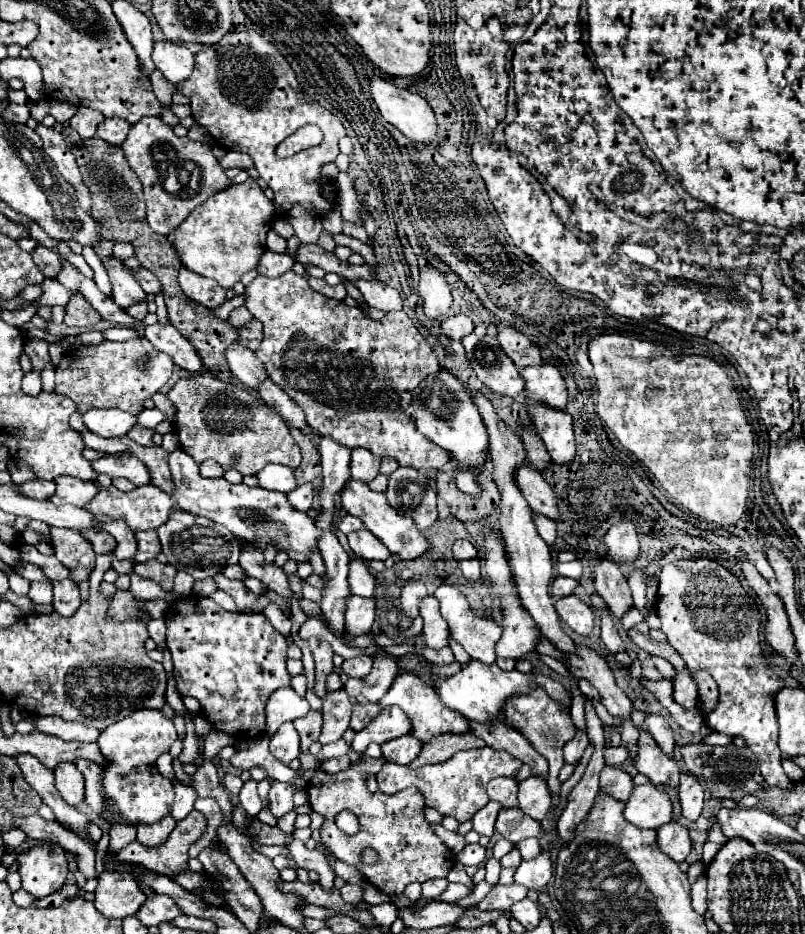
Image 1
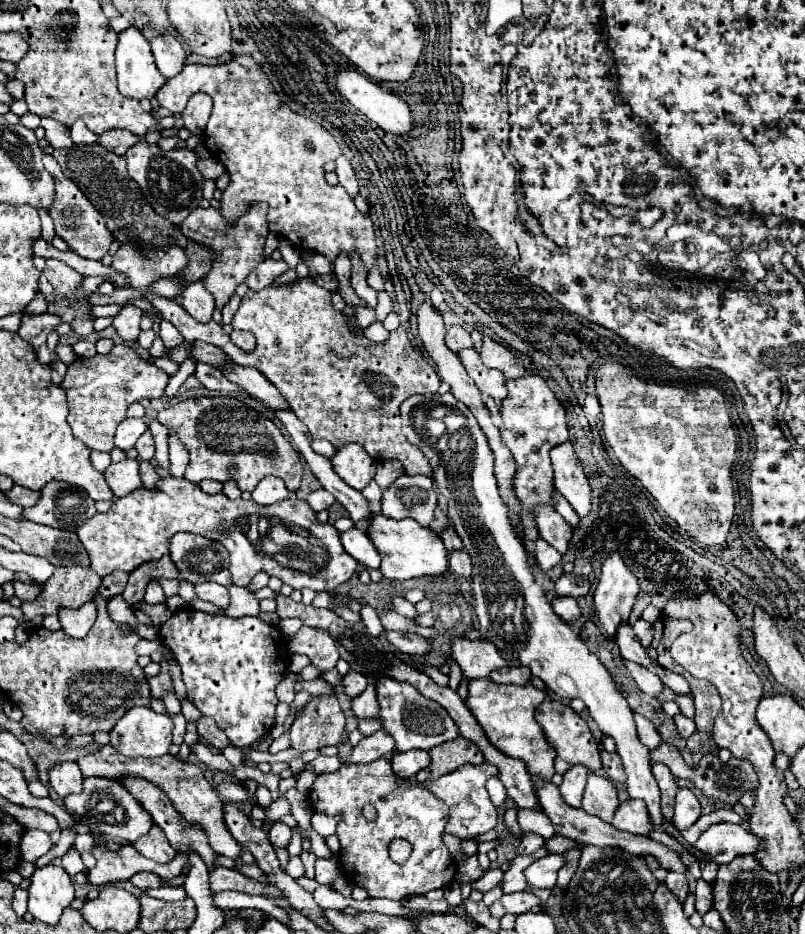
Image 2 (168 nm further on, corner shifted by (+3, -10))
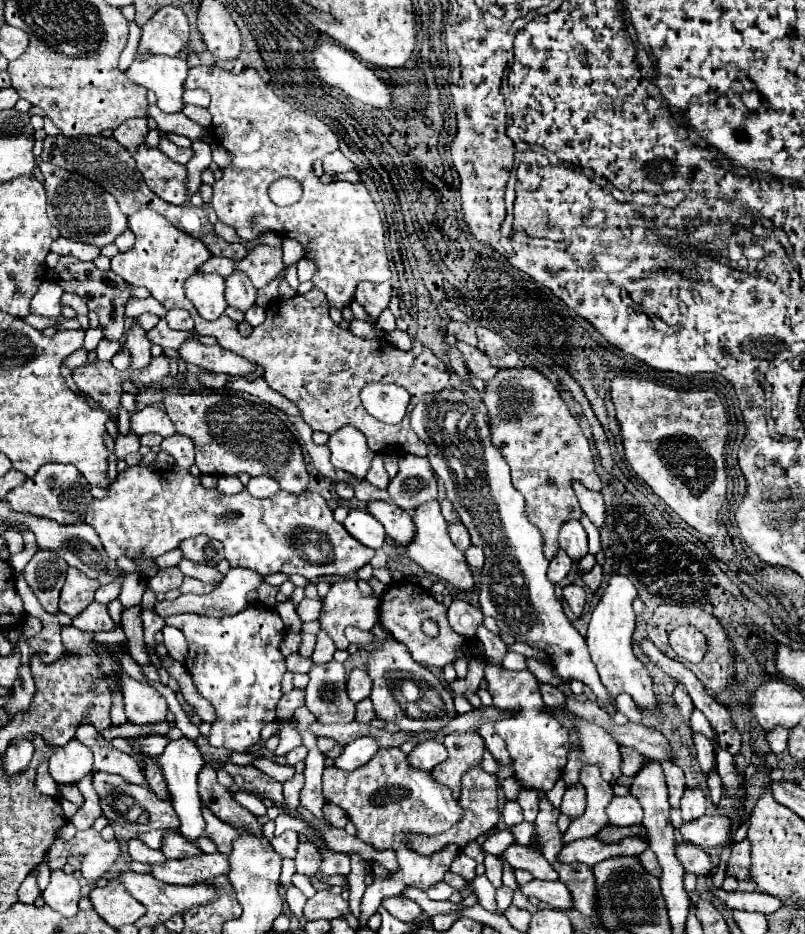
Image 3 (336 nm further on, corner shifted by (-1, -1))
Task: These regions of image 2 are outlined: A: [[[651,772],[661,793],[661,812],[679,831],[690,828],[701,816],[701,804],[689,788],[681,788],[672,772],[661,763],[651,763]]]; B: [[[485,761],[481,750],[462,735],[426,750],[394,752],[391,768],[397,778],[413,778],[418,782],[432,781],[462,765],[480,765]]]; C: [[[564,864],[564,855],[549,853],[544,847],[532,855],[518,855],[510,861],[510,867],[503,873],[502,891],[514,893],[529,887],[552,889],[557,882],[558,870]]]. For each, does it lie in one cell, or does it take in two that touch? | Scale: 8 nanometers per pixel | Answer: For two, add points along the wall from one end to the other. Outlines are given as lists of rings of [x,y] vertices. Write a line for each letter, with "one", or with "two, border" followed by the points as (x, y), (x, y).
A: two, border (678, 786), (674, 796), (671, 821)
B: two, border (429, 751), (429, 763), (413, 777)
C: two, border (548, 854), (536, 858), (523, 870), (522, 873), (528, 887)

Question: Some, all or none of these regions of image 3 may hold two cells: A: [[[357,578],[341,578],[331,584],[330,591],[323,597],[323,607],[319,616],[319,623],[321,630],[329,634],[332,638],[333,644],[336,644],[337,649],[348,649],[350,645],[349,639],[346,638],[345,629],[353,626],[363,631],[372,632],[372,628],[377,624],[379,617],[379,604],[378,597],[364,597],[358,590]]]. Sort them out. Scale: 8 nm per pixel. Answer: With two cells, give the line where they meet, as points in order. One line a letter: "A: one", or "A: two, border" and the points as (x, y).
A: one

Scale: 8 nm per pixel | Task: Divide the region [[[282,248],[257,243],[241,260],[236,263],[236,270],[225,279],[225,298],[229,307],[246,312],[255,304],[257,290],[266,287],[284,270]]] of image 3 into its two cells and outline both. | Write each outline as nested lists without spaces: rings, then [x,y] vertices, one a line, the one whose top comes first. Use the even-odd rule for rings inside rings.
[[[257,243],[241,260],[236,263],[236,270],[246,273],[257,290],[266,287],[284,270],[282,248]]]
[[[235,270],[230,277],[225,279],[225,298],[229,307],[246,312],[255,304],[257,288],[246,273]]]

